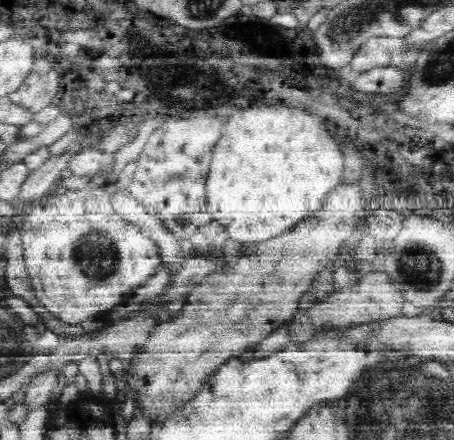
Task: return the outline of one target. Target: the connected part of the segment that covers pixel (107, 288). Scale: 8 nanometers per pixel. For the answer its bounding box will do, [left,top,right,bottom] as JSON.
[16,187,166,325]

